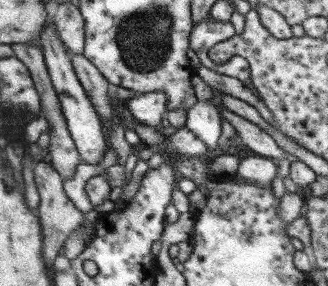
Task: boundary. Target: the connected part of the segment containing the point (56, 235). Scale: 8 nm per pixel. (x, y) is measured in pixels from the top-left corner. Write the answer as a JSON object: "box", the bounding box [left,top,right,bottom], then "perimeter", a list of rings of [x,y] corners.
{"box":[34,161,104,270],"perimeter":[[[39,161],[35,164],[34,172],[37,188],[40,192],[40,206],[37,208],[37,212],[39,213],[39,218],[41,218],[41,224],[43,224],[43,258],[45,258],[45,264],[51,270],[54,270],[55,258],[59,256],[59,252],[61,252],[65,240],[69,238],[69,234],[73,231],[75,232],[81,226],[83,220],[91,220],[91,222],[97,223],[103,216],[104,210],[82,213],[65,192],[64,178],[55,170],[51,162]]]}

